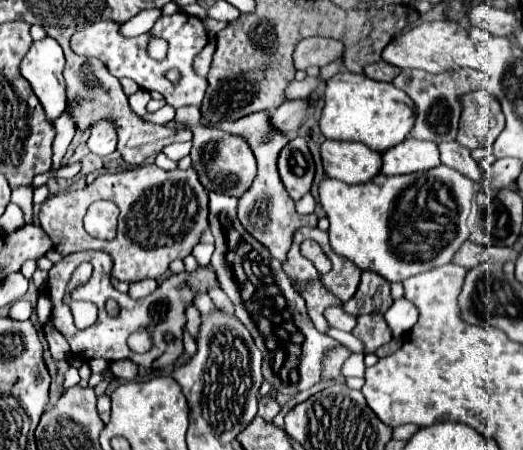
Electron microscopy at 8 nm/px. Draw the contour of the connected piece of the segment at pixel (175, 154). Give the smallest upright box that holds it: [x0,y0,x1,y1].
[163,143,191,161]

